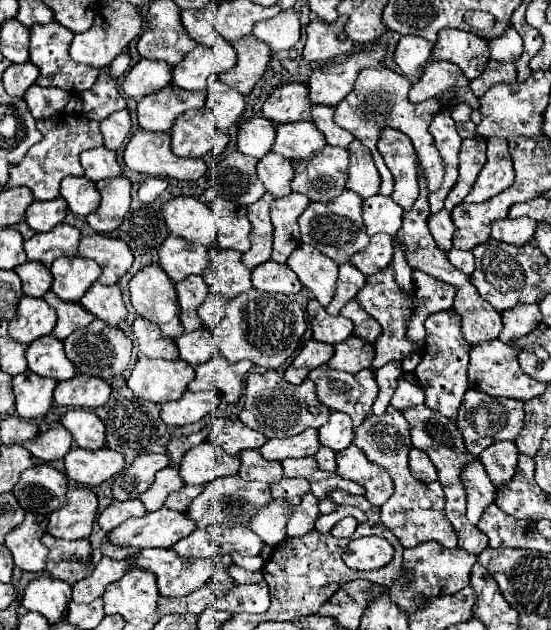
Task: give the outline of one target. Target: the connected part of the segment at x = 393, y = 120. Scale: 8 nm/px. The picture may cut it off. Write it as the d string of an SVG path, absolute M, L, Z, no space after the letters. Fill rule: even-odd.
M365 68L365 70L359 72L353 90L335 108L335 122L341 128L345 128L347 132L351 132L365 146L371 148L371 152L375 156L377 170L381 174L381 190L379 190L379 194L383 194L383 196L391 196L391 192L393 192L393 176L389 174L387 166L383 164L383 160L381 160L381 156L377 152L379 132L385 126L397 128L397 130L405 132L411 138L415 152L417 152L417 158L421 162L423 176L425 176L429 192L435 192L441 186L443 176L445 176L445 168L443 168L441 156L439 156L437 148L433 146L433 136L429 134L427 128L429 128L429 120L433 120L433 116L437 112L441 112L441 108L445 108L445 102L453 98L455 90L445 92L445 96L437 96L437 100L427 100L425 104L411 104L409 98L407 98L407 92L409 92L409 80L403 74L399 74L395 70L389 70L389 68L381 68L381 70L379 68Z

